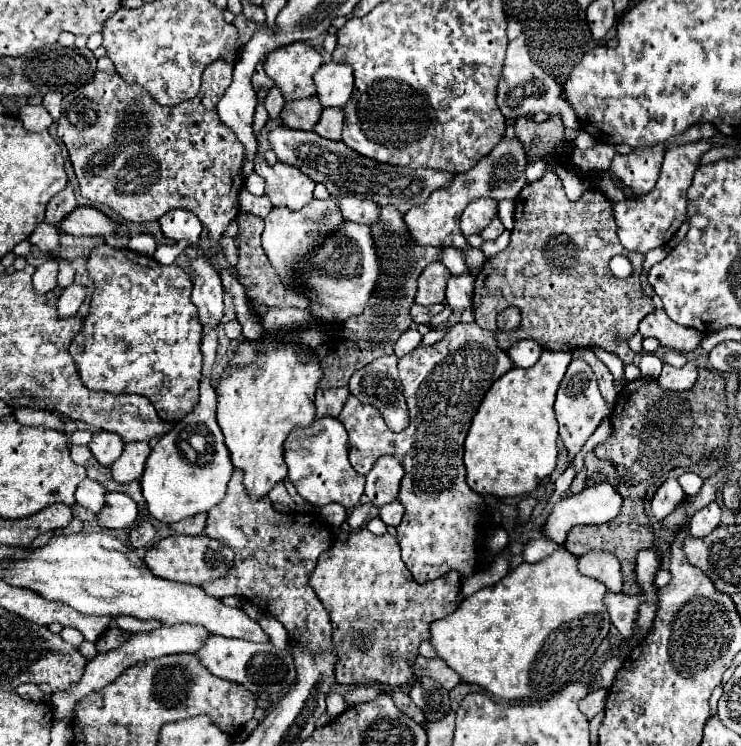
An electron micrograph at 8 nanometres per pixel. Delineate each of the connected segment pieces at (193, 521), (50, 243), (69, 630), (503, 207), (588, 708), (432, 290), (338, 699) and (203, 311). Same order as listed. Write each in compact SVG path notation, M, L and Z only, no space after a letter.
M198 513L194 517L188 517L184 521L178 521L178 523L170 525L170 527L180 535L200 535L206 527L206 513Z
M40 223L30 239L28 239L32 245L36 245L42 253L54 253L58 247L60 247L60 231L54 227L54 225L48 225L48 223Z
M64 627L64 629L60 631L60 637L62 637L66 643L72 643L72 645L80 645L80 643L84 641L82 633L80 633L78 629L74 629L74 627Z
M505 199L498 202L498 215L506 230L513 229L514 213L515 201Z
M598 689L598 691L590 691L582 701L580 701L580 711L592 719L594 715L598 715L600 711L604 711L606 705L606 691Z
M430 263L430 265L422 271L422 275L418 277L416 303L420 303L420 305L444 303L446 277L450 277L450 271L448 271L442 263Z
M328 693L328 697L326 697L326 711L328 711L328 715L330 717L338 717L344 709L346 709L346 705L344 705L344 699L342 699L342 695L338 695L338 693Z
M202 255L190 259L190 269L194 271L192 303L198 307L200 323L204 327L218 327L224 315L220 275Z

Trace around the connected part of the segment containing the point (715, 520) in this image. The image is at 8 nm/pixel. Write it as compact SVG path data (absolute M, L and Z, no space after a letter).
M710 503L708 507L700 509L698 513L694 513L692 517L692 523L690 523L690 535L692 537L706 537L710 535L718 525L720 525L720 507L718 503Z

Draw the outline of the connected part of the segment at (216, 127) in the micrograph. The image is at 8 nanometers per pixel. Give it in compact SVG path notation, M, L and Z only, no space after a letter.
M216 59L204 71L202 89L194 99L176 107L164 107L158 105L158 101L138 83L128 83L118 73L96 71L90 83L62 99L62 115L58 119L58 135L68 147L70 161L80 183L80 195L90 201L108 205L120 217L136 223L154 221L162 213L168 213L176 207L190 209L210 231L210 239L216 243L226 231L228 223L240 211L238 193L244 185L244 145L216 113L218 99L226 93L230 81L232 63L226 59Z

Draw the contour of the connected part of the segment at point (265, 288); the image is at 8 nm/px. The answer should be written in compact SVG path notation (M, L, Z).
M240 213L238 215L238 237L240 237L240 249L238 249L238 263L236 263L236 271L238 271L238 281L240 285L246 289L246 297L250 303L260 303L260 305L266 305L270 309L282 309L282 307L298 307L298 309L306 309L310 303L306 301L306 297L300 297L298 293L292 293L288 291L276 269L270 265L262 245L260 245L260 235L262 235L262 219L254 217L254 215L248 215L248 213Z

